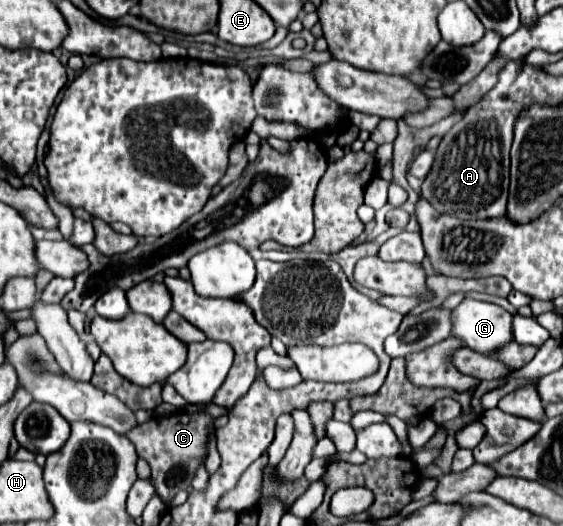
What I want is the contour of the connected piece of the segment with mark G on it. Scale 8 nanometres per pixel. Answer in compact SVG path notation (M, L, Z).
M464 299L450 319L450 335L482 355L492 355L500 345L512 341L512 315L494 303Z

